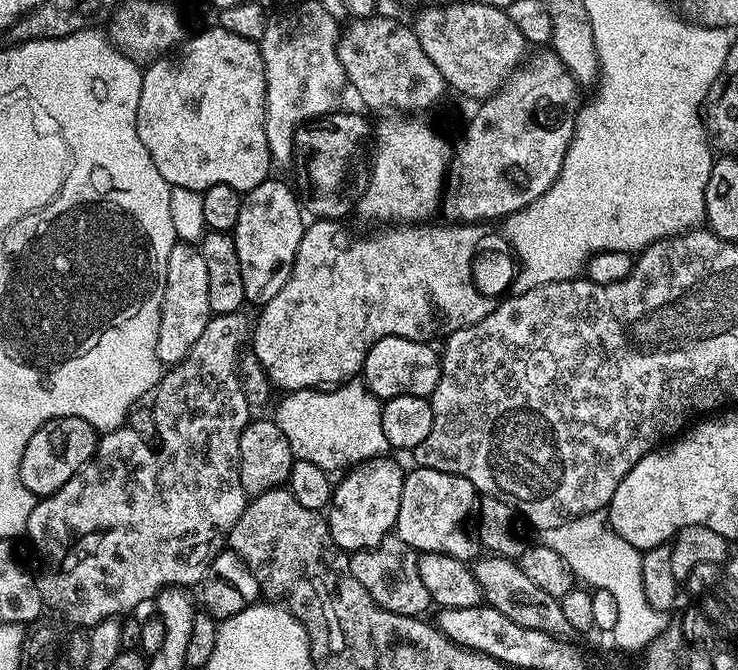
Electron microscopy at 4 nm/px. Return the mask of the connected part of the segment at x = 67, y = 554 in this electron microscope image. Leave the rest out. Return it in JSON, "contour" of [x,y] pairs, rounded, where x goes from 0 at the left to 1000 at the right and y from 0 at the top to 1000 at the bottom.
{"contour":[[[327,463],[299,472],[289,470],[287,476],[279,481],[279,493],[274,493],[268,510],[263,510],[263,516],[257,516],[252,534],[241,543],[232,545],[218,560],[217,572],[209,581],[211,603],[205,604],[205,612],[211,624],[211,651],[214,658],[217,657],[217,670],[213,675],[201,669],[206,666],[198,666],[198,658],[172,636],[157,639],[153,645],[142,645],[131,655],[127,679],[114,691],[112,699],[103,704],[100,713],[95,713],[95,719],[89,719],[73,737],[50,745],[35,790],[35,800],[43,804],[50,827],[60,830],[60,837],[54,842],[54,854],[51,848],[49,873],[61,903],[66,909],[72,907],[73,912],[83,913],[89,924],[99,925],[103,934],[112,934],[122,940],[140,925],[167,921],[173,916],[167,916],[167,913],[173,913],[178,907],[198,900],[199,896],[201,900],[210,897],[211,890],[221,878],[256,875],[255,872],[270,873],[271,867],[276,864],[279,851],[290,839],[290,833],[305,816],[312,791],[317,785],[317,779],[322,779],[333,751],[331,727],[325,718],[325,645],[336,634],[339,606],[329,594],[298,597],[298,579],[318,581],[321,578],[325,533],[344,494],[343,479],[339,472],[336,478],[333,467],[335,464]]]}

